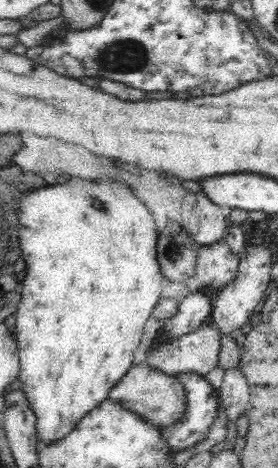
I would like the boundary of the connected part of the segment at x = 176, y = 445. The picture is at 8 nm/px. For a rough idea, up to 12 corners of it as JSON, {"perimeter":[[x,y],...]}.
{"perimeter":[[176,376],[184,385],[183,417],[159,429],[172,452],[200,442],[218,412],[206,377]]}

